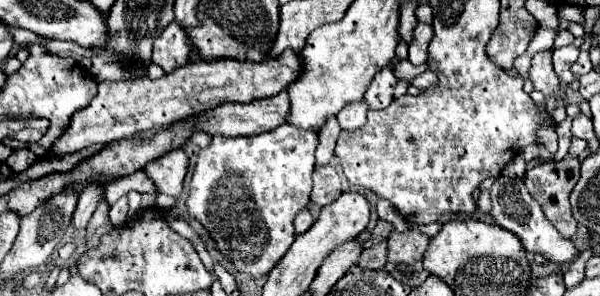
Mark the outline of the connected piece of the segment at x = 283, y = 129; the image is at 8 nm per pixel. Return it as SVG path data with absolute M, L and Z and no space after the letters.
M283 123L273 131L255 137L225 137L213 135L209 147L199 151L197 165L191 177L191 191L187 199L187 215L195 217L217 243L217 251L233 263L239 273L253 277L267 275L295 241L293 219L299 211L309 207L311 173L315 169L317 133Z

